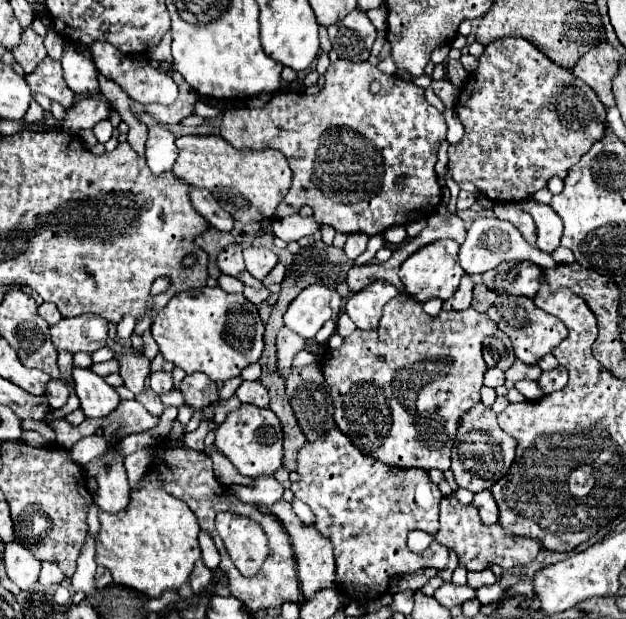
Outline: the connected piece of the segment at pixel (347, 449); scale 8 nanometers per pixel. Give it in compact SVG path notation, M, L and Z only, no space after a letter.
M332 425L326 431L326 435L318 437L318 441L314 443L306 443L300 449L298 475L300 475L300 481L292 483L292 493L294 497L298 497L310 507L310 511L314 513L314 527L332 541L334 557L336 557L338 589L348 599L354 599L360 603L372 601L386 595L390 587L390 579L396 575L414 573L424 567L436 567L436 569L448 567L450 551L438 541L432 541L428 549L424 549L422 553L410 551L406 545L406 537L412 529L422 529L430 533L432 537L438 533L438 505L440 505L442 493L430 481L424 469L390 467L374 457L368 457L362 451L358 451L336 425Z

